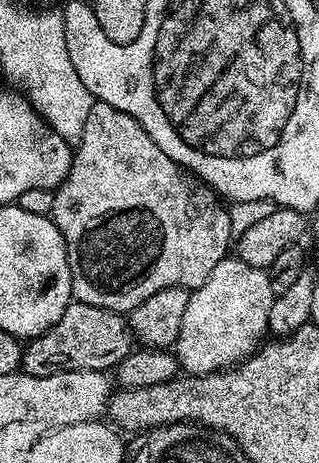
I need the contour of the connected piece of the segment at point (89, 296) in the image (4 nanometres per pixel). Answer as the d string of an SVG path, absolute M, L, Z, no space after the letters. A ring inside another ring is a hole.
M100 101L94 102L91 113L87 113L87 125L83 125L83 137L80 143L76 144L73 152L71 169L61 186L53 191L53 196L55 205L51 218L65 242L65 252L69 258L71 281L73 282L73 299L76 302L95 305L103 309L128 313L139 305L143 305L143 301L147 301L147 297L159 293L159 289L202 287L207 281L207 277L211 277L211 269L215 269L215 265L219 265L219 261L223 261L230 254L231 244L235 239L233 219L229 216L228 209L224 207L226 204L222 202L217 192L205 184L202 179L198 179L192 171L187 171L175 161L171 161L171 157L167 157L167 153L163 153L163 149L159 149L159 145L155 145L155 141L151 141L147 129L143 129L143 125L139 125L139 121L135 121L135 117L115 109L115 105L107 105Z

